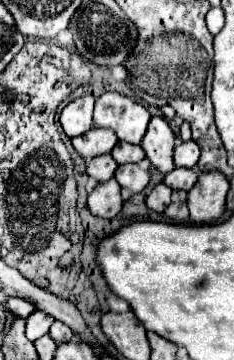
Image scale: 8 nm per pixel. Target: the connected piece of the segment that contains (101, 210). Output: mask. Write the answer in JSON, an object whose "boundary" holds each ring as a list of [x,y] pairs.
{"boundary":[[[111,178],[107,182],[99,182],[87,198],[87,206],[89,206],[91,214],[101,216],[101,218],[117,216],[121,210],[121,204],[123,204],[121,186],[117,184],[115,178]]]}

